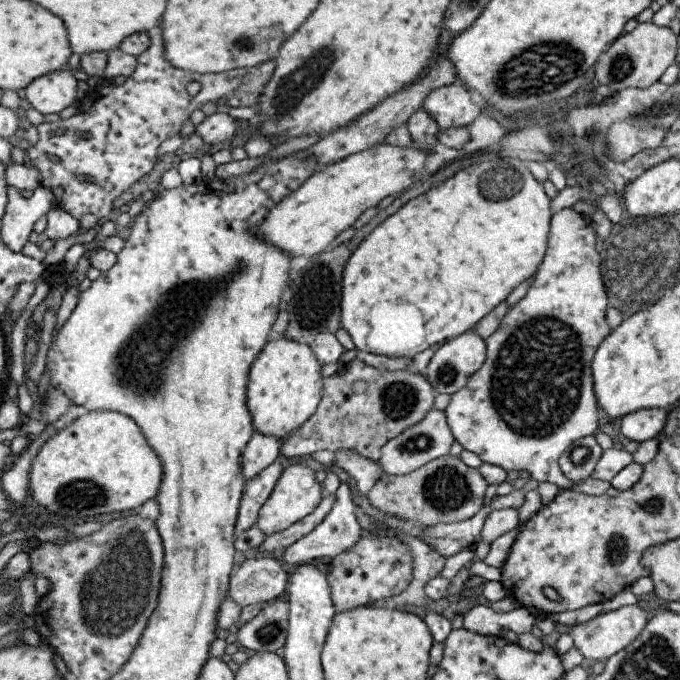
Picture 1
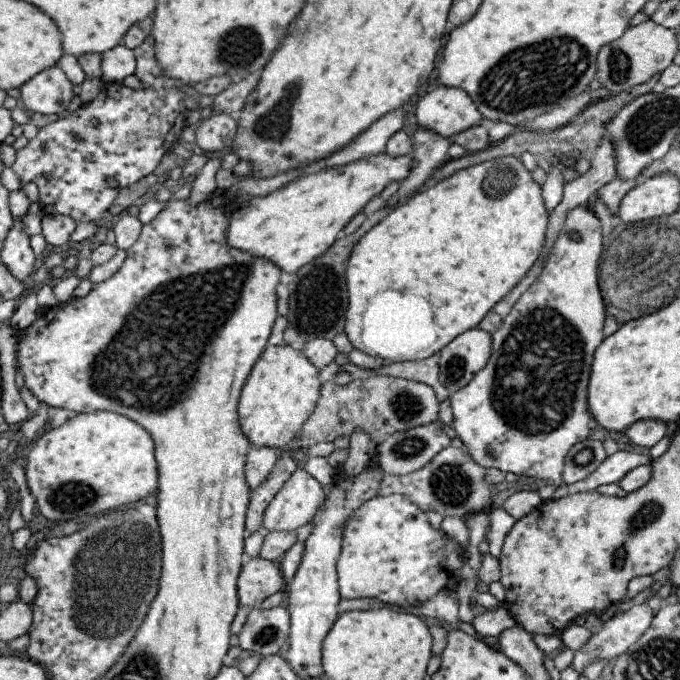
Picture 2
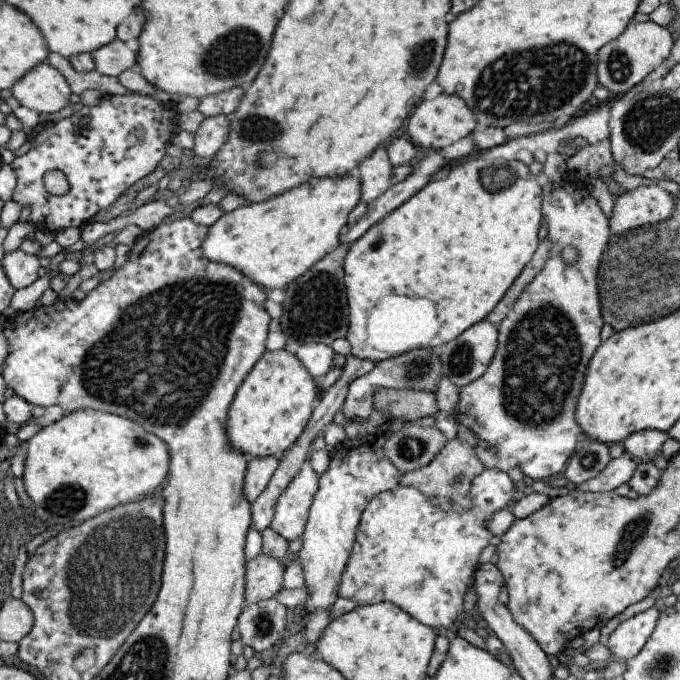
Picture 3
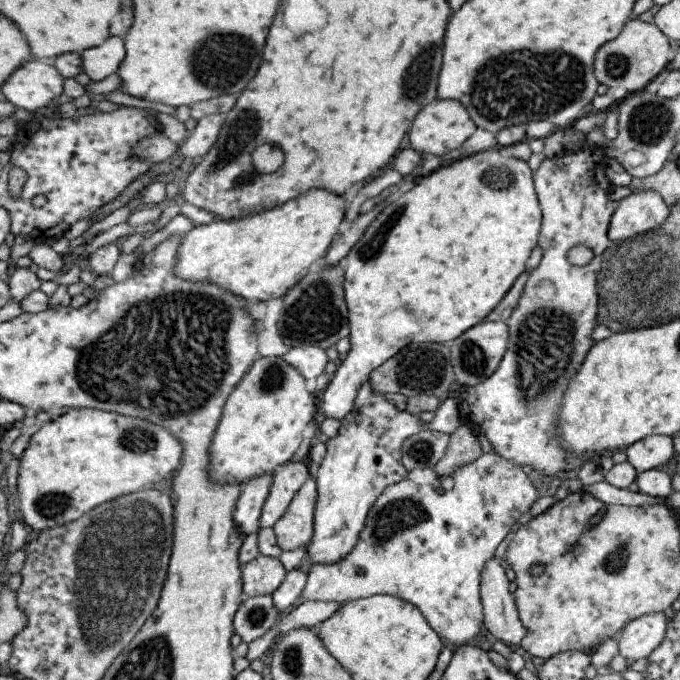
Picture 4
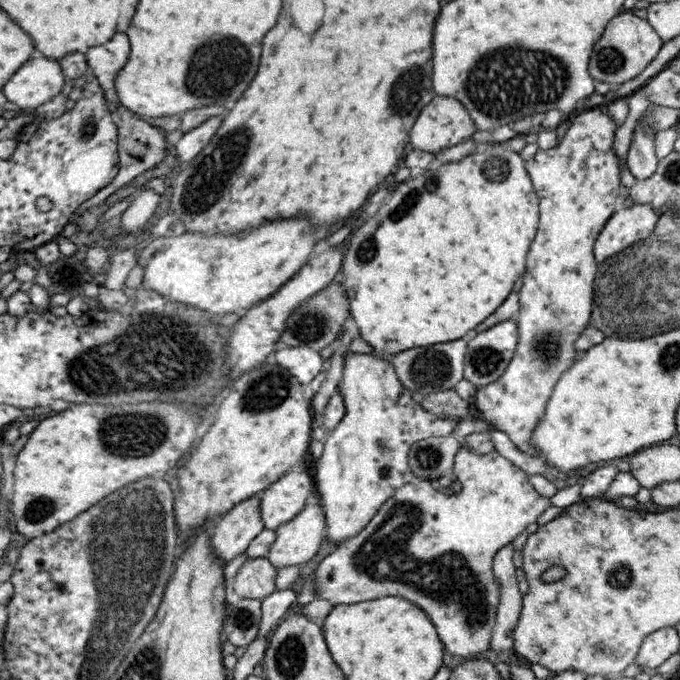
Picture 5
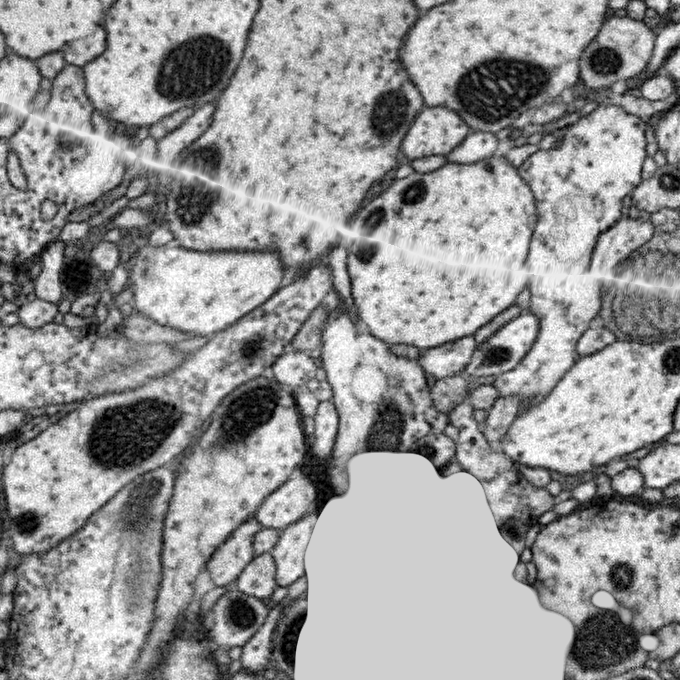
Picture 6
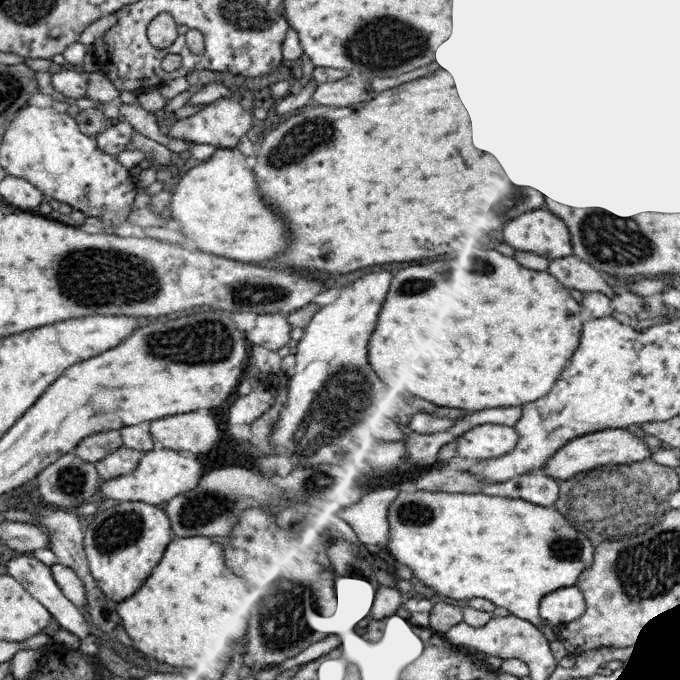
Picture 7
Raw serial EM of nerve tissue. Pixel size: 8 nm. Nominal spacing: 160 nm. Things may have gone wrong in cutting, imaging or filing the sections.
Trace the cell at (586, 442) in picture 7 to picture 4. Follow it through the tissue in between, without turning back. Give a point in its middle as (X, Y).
(641, 212)

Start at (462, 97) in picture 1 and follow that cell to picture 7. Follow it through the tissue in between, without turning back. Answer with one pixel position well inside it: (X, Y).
(540, 232)

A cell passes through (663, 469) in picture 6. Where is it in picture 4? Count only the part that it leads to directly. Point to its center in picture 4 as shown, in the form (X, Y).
(652, 452)

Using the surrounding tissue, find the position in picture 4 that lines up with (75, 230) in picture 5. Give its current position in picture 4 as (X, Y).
(77, 227)

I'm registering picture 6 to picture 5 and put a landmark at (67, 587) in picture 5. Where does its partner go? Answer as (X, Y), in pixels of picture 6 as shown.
(70, 592)

